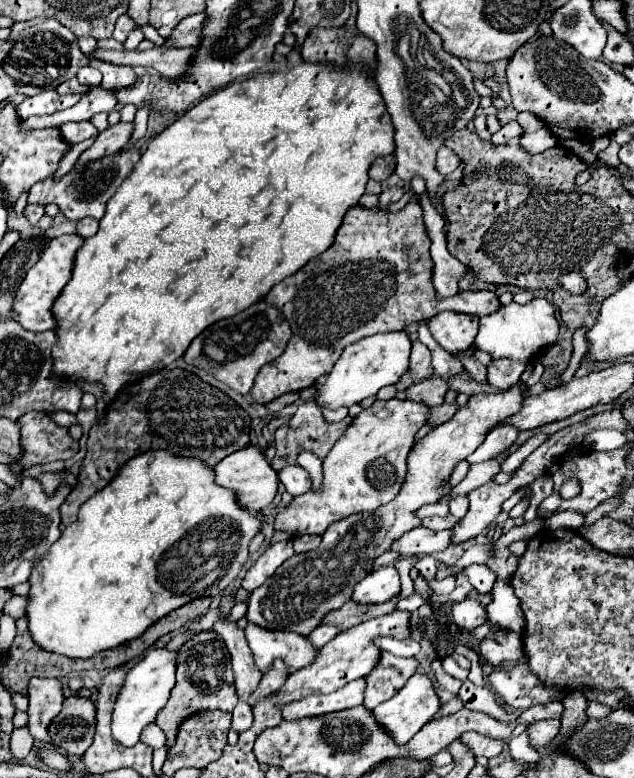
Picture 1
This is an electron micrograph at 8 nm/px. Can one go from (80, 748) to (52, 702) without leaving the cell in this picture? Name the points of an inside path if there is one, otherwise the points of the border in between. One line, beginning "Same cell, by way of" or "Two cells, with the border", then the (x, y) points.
Two cells, with the border (53, 744), (52, 736), (49, 732), (49, 726), (51, 726), (52, 721), (56, 718), (56, 715), (60, 714), (64, 701), (67, 698)

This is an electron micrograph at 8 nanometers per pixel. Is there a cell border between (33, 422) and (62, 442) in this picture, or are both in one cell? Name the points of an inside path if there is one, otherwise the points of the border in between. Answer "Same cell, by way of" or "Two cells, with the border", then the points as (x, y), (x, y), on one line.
Same cell, by way of (41, 443), (54, 450)

